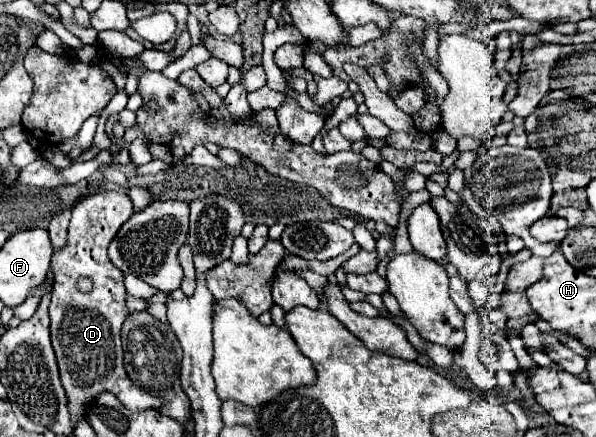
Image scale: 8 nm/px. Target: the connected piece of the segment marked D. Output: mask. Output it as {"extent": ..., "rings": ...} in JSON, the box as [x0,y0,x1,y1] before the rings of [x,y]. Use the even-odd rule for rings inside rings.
{"extent":[49,191,161,419],"rings":[[[99,191],[79,197],[73,203],[73,217],[67,231],[65,247],[53,251],[51,271],[55,277],[53,297],[49,305],[51,315],[51,341],[59,363],[61,383],[67,393],[71,419],[83,419],[81,407],[99,395],[101,391],[113,391],[121,403],[131,411],[159,409],[161,399],[141,391],[131,383],[123,367],[121,349],[121,325],[125,321],[125,287],[123,273],[113,265],[107,255],[107,247],[119,227],[133,215],[131,199],[119,191]],[[79,279],[91,279],[93,289],[89,293],[79,291]]]}

